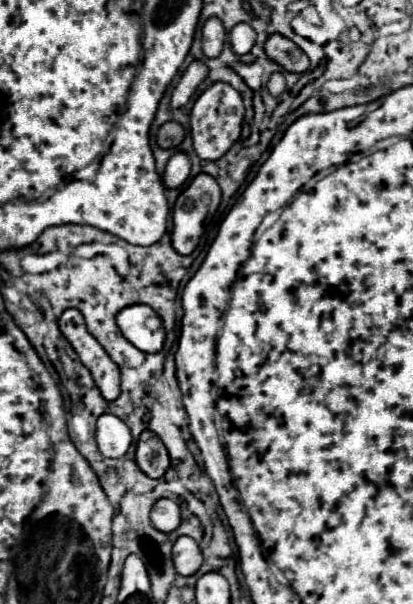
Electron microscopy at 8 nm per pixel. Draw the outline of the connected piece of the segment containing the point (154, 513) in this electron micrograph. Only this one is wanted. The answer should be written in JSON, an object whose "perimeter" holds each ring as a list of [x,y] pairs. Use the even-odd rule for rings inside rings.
{"perimeter":[[[161,498],[151,510],[151,522],[161,532],[173,532],[181,522],[181,510],[175,500]]]}

